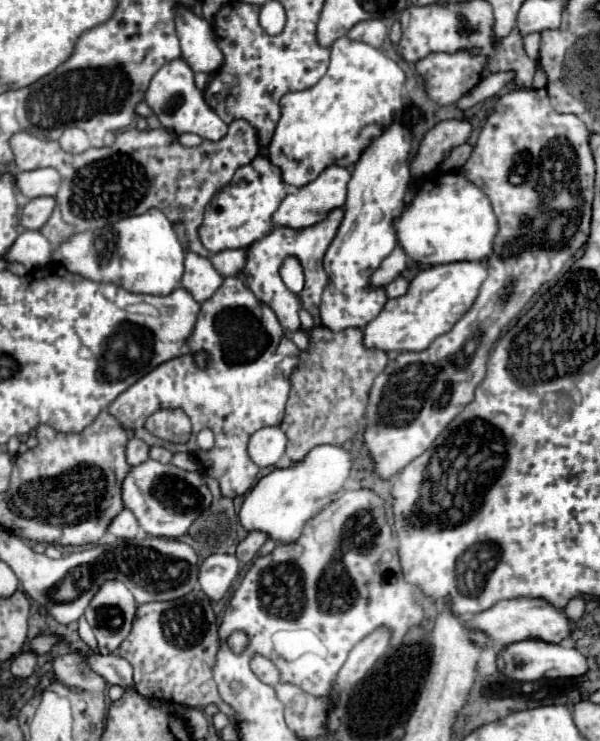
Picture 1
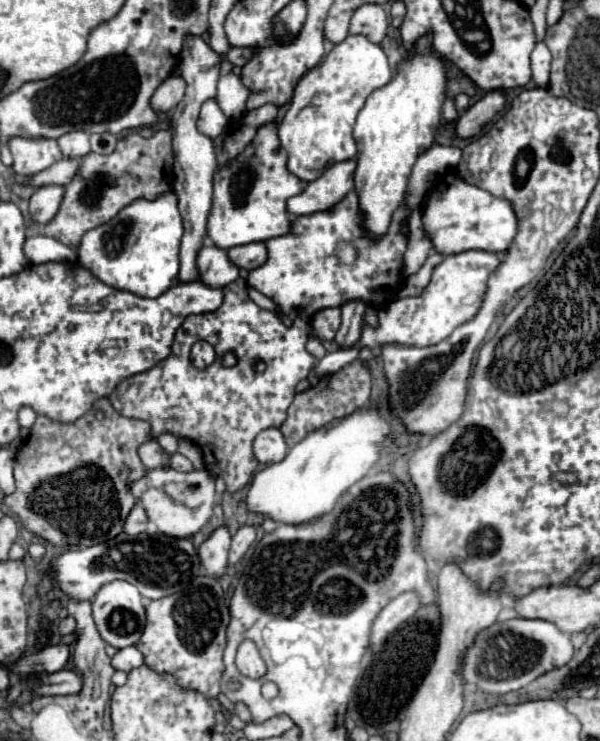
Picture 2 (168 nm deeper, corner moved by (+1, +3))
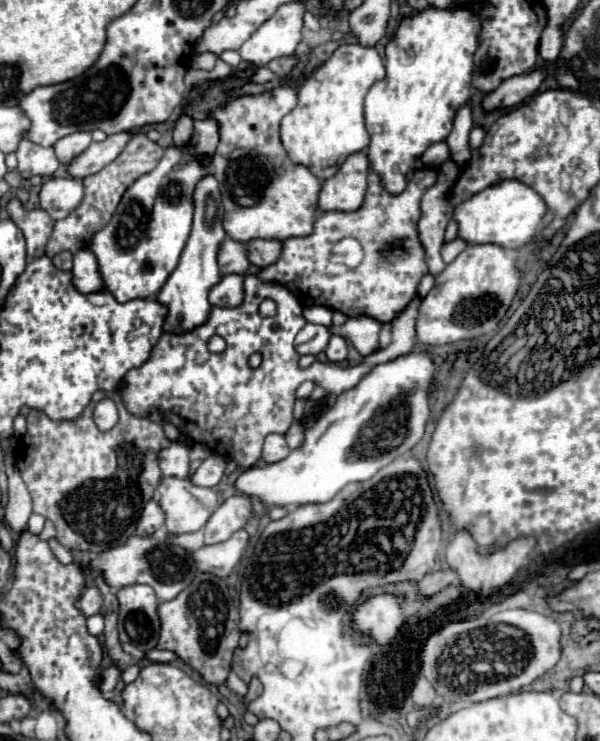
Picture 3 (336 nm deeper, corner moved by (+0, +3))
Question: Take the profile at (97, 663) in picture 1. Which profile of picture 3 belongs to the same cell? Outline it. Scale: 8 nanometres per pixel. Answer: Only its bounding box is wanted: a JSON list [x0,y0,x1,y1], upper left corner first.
[145,648,175,662]

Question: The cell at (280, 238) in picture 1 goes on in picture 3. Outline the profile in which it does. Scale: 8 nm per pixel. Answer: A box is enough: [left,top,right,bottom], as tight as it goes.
[257,168,437,322]

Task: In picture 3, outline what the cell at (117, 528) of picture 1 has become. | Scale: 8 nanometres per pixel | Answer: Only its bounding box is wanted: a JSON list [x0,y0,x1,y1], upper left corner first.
[135,500,165,536]

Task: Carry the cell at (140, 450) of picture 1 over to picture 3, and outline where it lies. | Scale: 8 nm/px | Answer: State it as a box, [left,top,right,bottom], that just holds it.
[159,442,189,478]

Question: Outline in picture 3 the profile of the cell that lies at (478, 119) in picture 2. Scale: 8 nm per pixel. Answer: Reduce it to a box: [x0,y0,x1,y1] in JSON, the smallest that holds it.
[481,70,545,112]

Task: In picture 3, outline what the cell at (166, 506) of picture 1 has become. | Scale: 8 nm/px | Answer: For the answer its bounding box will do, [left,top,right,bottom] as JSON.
[157,478,219,534]

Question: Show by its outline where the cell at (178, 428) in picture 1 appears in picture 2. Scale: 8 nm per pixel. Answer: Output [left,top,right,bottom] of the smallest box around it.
[4,398,154,546]

